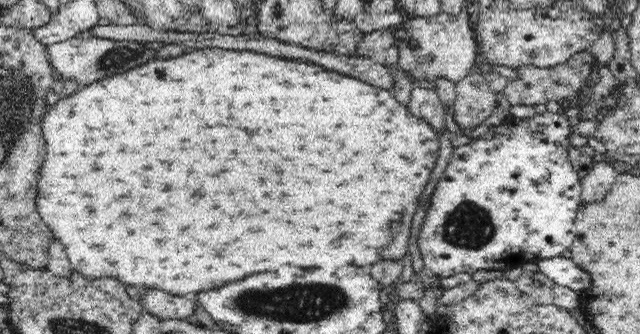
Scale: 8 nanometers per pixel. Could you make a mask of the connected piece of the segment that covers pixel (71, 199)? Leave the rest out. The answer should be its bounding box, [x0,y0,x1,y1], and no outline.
[34,49,440,296]

